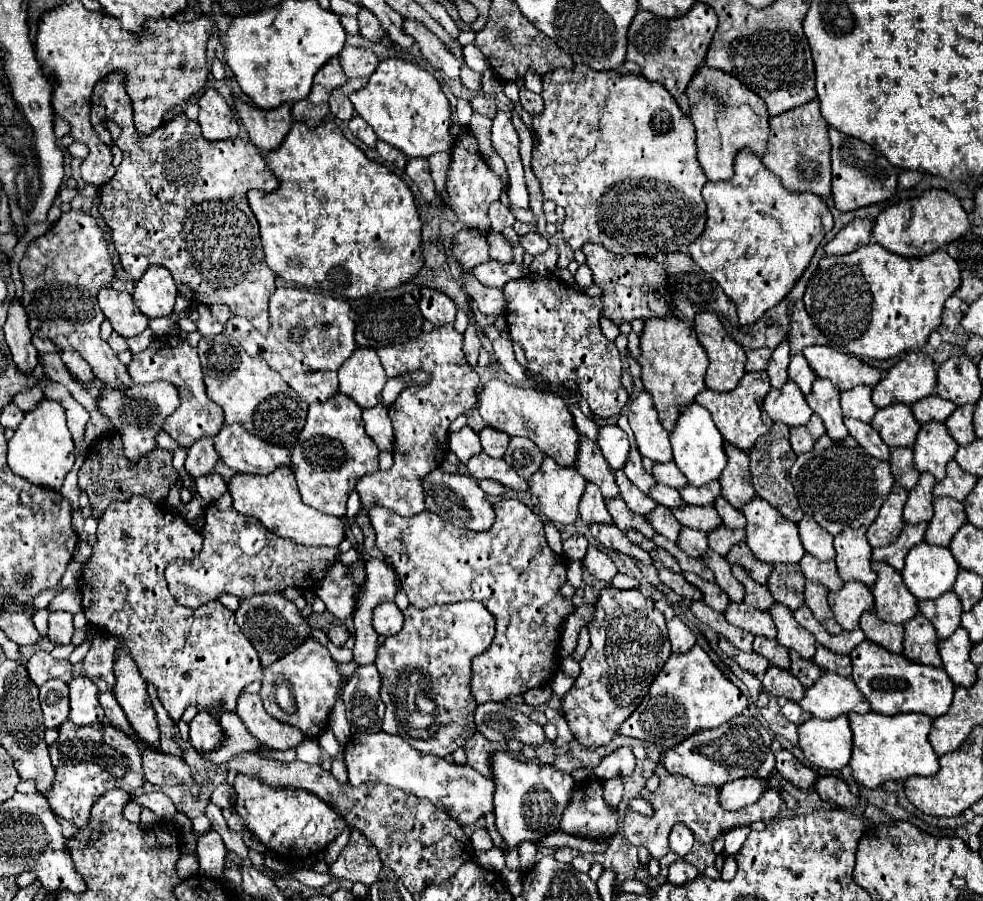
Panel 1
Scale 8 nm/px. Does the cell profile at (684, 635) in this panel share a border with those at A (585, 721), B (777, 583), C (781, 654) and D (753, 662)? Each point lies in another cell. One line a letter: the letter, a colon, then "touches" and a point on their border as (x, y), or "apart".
A: touches (668, 636)
B: apart
C: apart
D: apart

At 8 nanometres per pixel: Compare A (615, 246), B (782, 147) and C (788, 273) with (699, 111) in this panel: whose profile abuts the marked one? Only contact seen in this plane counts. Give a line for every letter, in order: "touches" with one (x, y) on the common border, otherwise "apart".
A: touches (696, 148)
B: touches (768, 135)
C: touches (733, 165)

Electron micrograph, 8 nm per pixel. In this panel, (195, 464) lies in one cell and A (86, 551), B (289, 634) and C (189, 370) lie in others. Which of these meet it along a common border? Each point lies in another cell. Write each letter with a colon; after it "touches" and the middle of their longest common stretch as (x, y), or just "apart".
A: apart
B: apart
C: touches (199, 439)

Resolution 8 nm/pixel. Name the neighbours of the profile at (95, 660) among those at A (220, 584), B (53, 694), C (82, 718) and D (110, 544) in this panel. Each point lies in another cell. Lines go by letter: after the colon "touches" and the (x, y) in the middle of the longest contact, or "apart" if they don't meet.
A: apart
B: apart
C: touches (91, 679)
D: touches (113, 635)

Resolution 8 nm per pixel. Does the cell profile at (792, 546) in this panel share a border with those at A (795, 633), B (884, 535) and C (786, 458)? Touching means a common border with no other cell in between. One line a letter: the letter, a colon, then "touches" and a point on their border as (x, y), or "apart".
A: apart
B: apart
C: touches (776, 509)

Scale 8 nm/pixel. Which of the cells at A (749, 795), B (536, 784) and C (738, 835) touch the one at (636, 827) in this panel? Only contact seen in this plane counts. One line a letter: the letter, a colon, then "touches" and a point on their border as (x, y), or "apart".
A: touches (740, 808)
B: apart
C: touches (735, 827)

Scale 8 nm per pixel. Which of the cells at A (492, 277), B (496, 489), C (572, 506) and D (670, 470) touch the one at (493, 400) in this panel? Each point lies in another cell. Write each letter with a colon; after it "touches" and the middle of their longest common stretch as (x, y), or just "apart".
A: apart
B: apart
C: touches (558, 462)
D: apart

